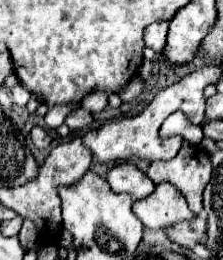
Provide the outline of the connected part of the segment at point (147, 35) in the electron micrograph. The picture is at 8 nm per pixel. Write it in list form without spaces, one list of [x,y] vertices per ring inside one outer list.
[[[158,21],[146,27],[144,31],[144,43],[152,47],[156,53],[162,53],[166,45],[166,33],[168,33],[168,21]]]

